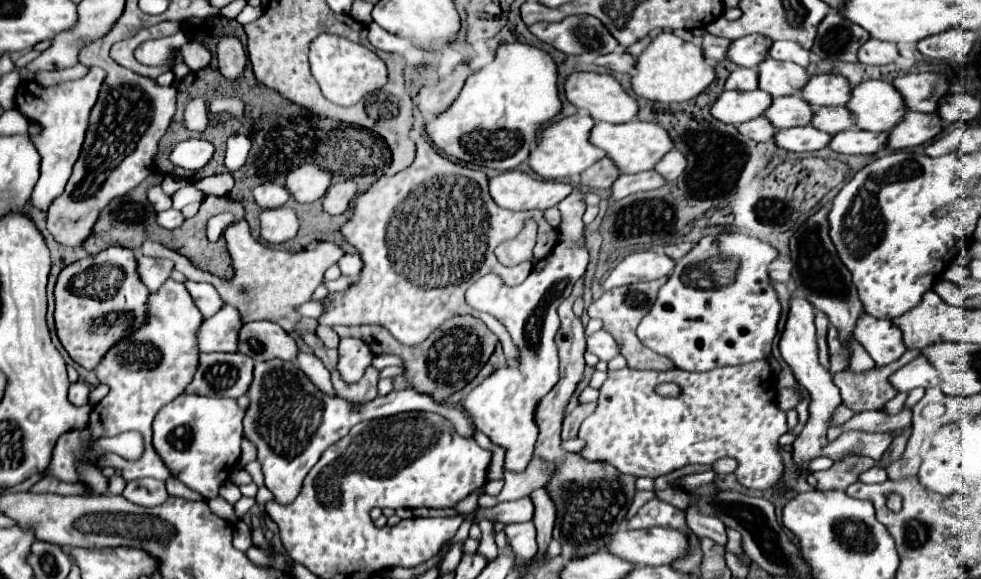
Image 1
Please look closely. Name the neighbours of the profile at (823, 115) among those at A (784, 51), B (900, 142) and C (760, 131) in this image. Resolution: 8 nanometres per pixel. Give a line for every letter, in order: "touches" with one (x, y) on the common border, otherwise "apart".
A: apart
B: apart
C: apart

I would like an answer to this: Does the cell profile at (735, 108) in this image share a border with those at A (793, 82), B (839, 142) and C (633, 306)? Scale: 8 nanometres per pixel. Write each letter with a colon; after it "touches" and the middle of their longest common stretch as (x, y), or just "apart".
A: touches (765, 92)
B: apart
C: apart

